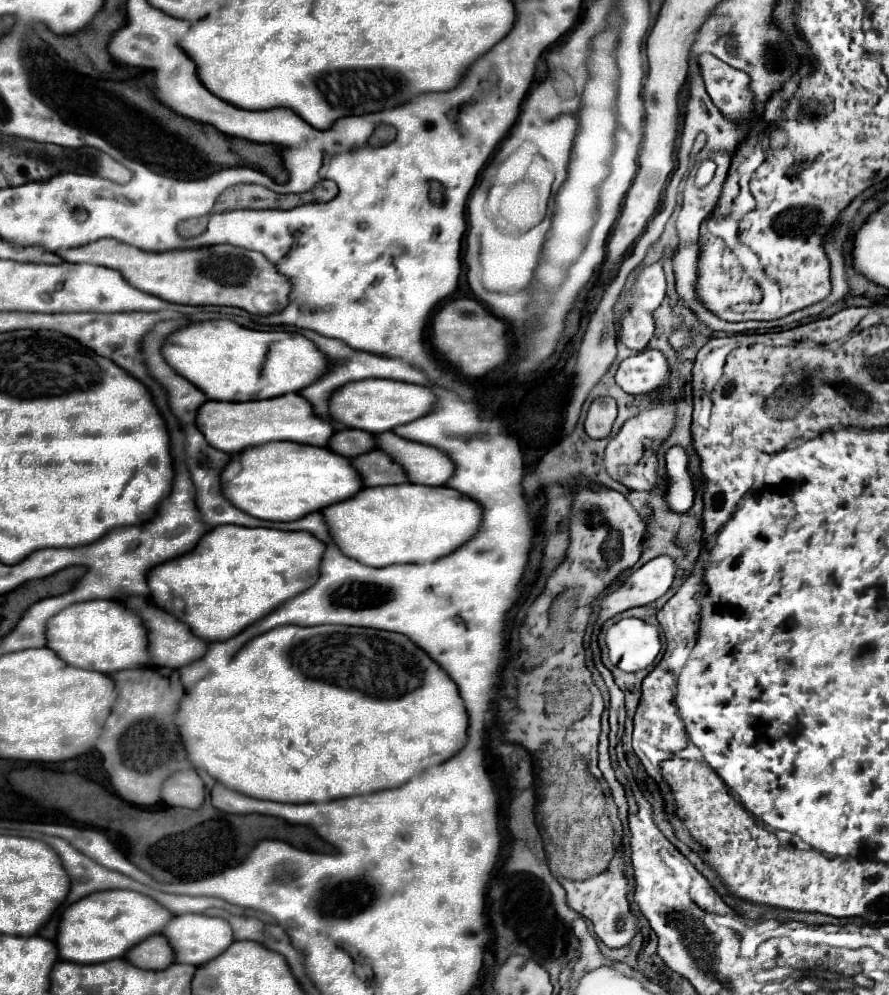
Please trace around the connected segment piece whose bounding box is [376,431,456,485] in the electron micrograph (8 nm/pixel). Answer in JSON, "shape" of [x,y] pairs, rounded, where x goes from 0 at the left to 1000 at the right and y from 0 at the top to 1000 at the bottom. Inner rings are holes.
{"shape":[[[441,433],[427,435],[423,437],[423,441],[425,441],[425,451],[436,453],[441,461],[450,463],[463,485],[502,487],[513,473],[508,461],[504,461],[504,457],[499,457],[499,453],[490,449],[452,441]]]}

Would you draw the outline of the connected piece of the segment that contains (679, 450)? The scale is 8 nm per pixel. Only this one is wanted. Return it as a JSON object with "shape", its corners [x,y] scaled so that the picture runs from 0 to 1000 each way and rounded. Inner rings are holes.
{"shape":[[[760,447],[749,455],[749,473],[751,473],[749,504],[754,512],[763,516],[769,516],[781,508],[783,491],[774,467],[776,467],[776,457],[767,447]]]}

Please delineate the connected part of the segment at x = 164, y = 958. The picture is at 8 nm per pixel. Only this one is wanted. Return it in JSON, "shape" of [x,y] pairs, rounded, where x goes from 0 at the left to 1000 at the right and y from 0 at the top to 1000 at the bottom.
{"shape":[[[173,940],[148,952],[142,964],[157,974],[184,974],[198,966],[198,960],[193,960],[193,952],[184,940]]]}

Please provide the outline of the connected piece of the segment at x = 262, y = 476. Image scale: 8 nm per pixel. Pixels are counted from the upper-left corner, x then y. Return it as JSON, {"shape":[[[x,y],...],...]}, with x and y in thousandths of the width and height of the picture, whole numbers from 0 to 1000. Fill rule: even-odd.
{"shape":[[[324,443],[299,445],[295,449],[281,449],[272,455],[265,455],[261,457],[261,463],[254,467],[250,475],[252,499],[256,499],[261,508],[272,512],[274,516],[299,524],[333,524],[353,514],[362,514],[376,506],[389,504],[407,491],[409,485],[405,485],[405,477],[400,477],[396,463],[387,461],[387,457],[378,457],[367,449],[351,449],[351,447],[342,449],[337,445],[324,445]]]}

